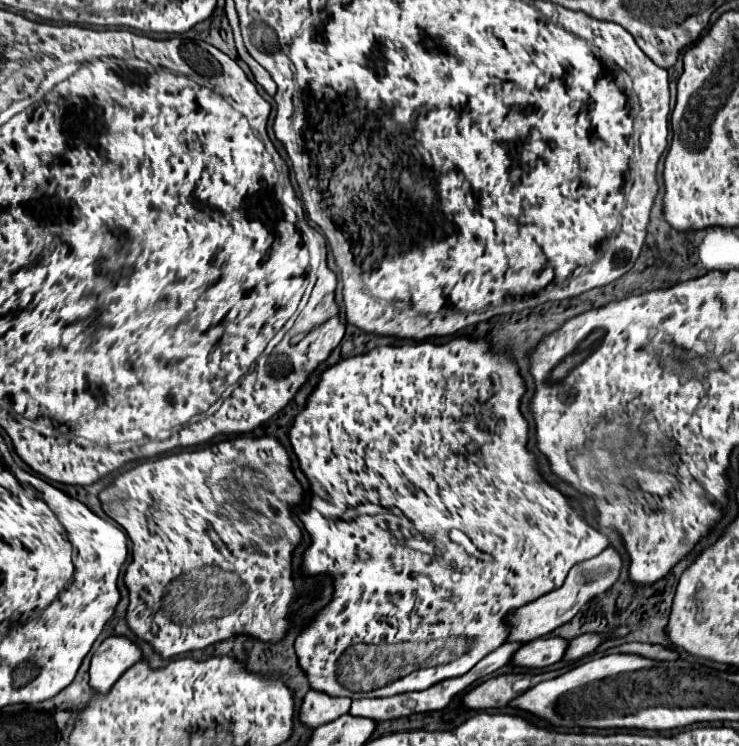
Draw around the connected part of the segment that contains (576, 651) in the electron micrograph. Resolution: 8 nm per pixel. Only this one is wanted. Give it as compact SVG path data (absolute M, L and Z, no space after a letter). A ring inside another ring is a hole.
M582 634L582 636L574 638L574 640L570 640L564 660L566 662L576 662L576 660L592 654L602 644L602 640L604 640L602 634Z

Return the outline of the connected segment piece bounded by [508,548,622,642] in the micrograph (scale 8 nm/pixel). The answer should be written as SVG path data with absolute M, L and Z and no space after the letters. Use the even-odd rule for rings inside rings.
M606 548L602 554L576 564L568 572L568 578L562 584L562 588L550 592L548 596L538 598L532 604L522 606L520 610L516 610L508 616L508 622L512 626L508 640L510 642L530 642L544 634L550 634L554 628L558 628L566 622L570 622L592 598L604 594L606 590L610 590L614 586L614 582L620 578L620 570L622 570L622 556L616 548Z

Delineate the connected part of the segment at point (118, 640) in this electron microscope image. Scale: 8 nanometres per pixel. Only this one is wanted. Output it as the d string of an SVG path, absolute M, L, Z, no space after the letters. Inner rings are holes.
M108 636L92 656L90 686L98 692L108 692L120 674L140 658L142 652L136 642L126 636Z

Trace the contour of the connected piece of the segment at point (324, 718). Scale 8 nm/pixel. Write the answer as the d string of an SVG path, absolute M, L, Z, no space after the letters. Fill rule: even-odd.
M308 690L300 708L300 720L310 728L318 728L346 714L350 710L350 702L352 702L350 698L332 698L324 696L324 692Z

